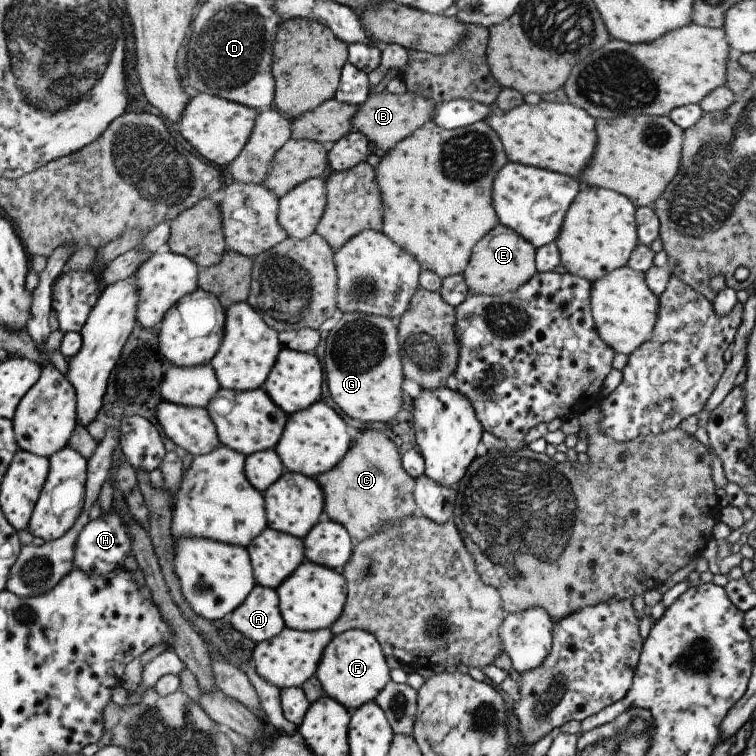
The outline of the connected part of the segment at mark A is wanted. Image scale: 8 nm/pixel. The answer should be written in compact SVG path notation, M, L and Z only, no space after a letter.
M259 585L253 586L243 603L225 619L236 632L255 644L274 638L285 628L275 589Z

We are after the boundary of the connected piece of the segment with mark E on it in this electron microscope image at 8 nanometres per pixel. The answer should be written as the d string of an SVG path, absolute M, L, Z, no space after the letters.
M497 224L483 238L474 244L463 278L470 293L479 295L499 295L513 292L527 283L537 272L534 264L536 249L513 230Z

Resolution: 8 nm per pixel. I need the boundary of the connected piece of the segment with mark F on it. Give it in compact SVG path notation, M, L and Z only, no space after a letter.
M349 629L342 634L333 635L323 650L314 676L324 696L335 700L347 712L353 712L365 702L376 698L390 681L389 671L386 658L372 634L360 629Z

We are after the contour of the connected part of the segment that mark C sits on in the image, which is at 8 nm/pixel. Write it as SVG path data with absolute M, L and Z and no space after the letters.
M363 430L356 437L341 462L315 480L323 492L323 517L337 522L349 537L361 542L379 532L383 522L402 521L419 511L412 494L415 479L403 471L393 442L377 430Z

